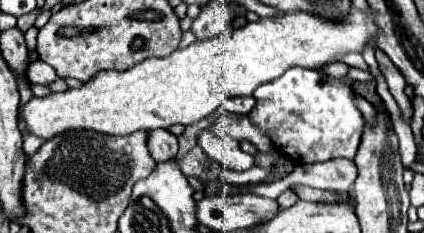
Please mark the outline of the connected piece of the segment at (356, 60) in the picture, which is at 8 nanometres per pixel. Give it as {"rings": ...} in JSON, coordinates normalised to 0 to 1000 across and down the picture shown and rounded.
{"rings":[[[825,227],[825,236],[814,236],[811,245],[797,253],[797,262],[807,262],[825,288],[847,292],[851,300],[873,309],[873,296],[851,232]]]}

